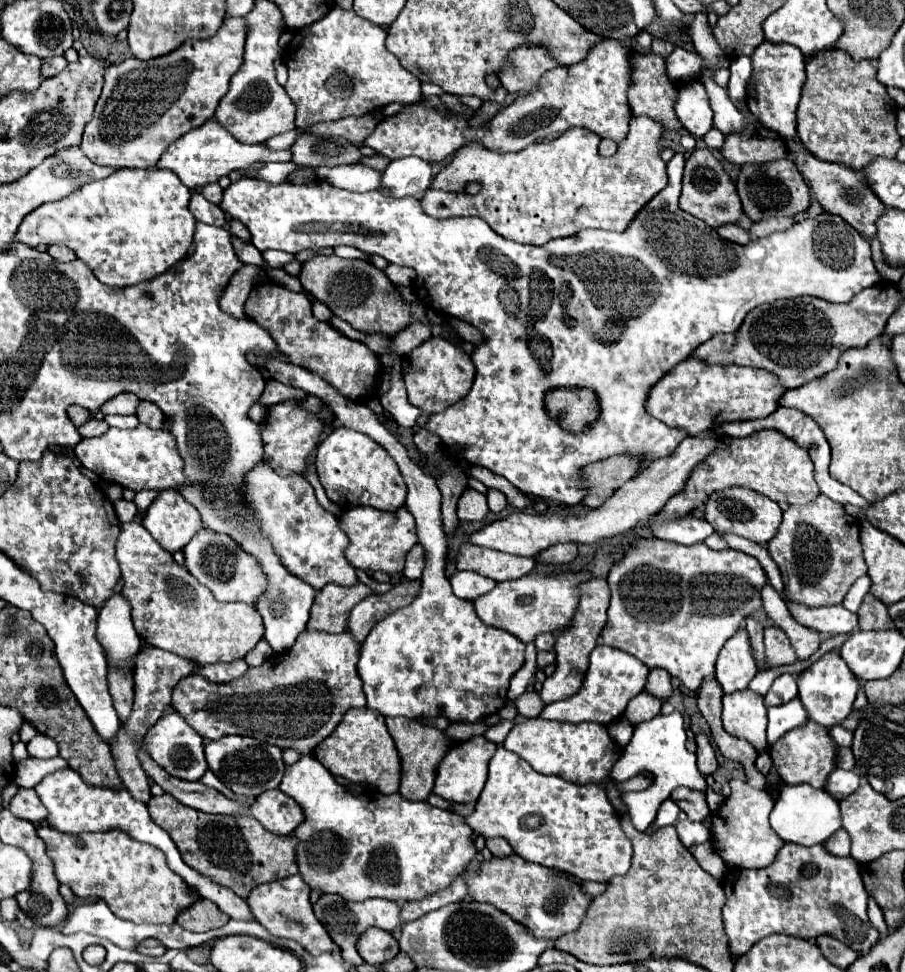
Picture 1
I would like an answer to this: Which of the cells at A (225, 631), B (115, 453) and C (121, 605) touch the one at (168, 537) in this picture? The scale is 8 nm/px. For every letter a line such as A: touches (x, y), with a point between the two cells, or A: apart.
A: touches (154, 538)
B: touches (167, 488)
C: apart

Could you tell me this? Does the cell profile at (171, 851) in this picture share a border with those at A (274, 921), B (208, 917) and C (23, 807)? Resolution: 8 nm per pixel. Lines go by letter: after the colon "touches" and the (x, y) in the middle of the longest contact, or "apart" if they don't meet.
A: touches (249, 908)
B: touches (217, 905)
C: touches (41, 802)

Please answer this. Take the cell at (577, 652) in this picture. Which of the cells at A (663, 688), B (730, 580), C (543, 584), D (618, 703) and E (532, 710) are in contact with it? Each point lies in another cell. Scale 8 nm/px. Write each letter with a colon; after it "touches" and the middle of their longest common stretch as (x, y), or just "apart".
A: apart
B: touches (606, 610)
C: touches (577, 605)
D: touches (582, 682)
E: touches (541, 699)

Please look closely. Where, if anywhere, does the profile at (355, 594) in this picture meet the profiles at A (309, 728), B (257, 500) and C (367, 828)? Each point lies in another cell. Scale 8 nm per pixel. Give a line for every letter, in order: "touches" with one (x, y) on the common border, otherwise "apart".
A: touches (325, 631)
B: touches (337, 584)
C: apart

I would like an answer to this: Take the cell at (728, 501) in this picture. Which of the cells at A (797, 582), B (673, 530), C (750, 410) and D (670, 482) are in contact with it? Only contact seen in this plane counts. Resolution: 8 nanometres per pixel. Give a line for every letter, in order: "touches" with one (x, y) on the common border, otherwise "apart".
A: touches (778, 526)
B: touches (710, 525)
C: apart
D: apart

